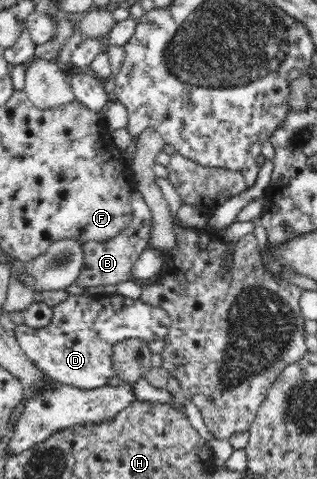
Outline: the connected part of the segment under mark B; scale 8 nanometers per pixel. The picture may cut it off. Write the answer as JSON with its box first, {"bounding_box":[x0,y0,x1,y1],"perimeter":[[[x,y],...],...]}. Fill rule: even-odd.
{"bounding_box":[76,190,152,289],"perimeter":[[[138,190],[133,191],[130,197],[133,209],[133,221],[122,229],[116,238],[106,242],[90,241],[82,244],[82,254],[84,254],[84,267],[76,279],[76,285],[82,288],[100,289],[102,286],[117,285],[125,281],[133,280],[133,268],[138,257],[148,247],[150,231],[152,231],[151,209],[146,205],[144,198]]]}

